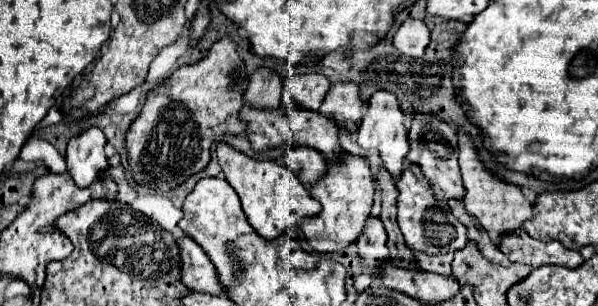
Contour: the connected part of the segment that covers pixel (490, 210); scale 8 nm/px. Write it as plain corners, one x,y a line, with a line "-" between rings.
458,127
458,153
460,153
458,159
460,159
464,189
466,189
466,195
462,199
464,207
470,215
474,215
478,219
478,223
488,231
490,239
498,245
502,233
518,231
522,227
522,223
532,217
532,205
526,201
526,197
518,185
496,177
492,171
488,171
484,167
470,133
466,133
462,127

